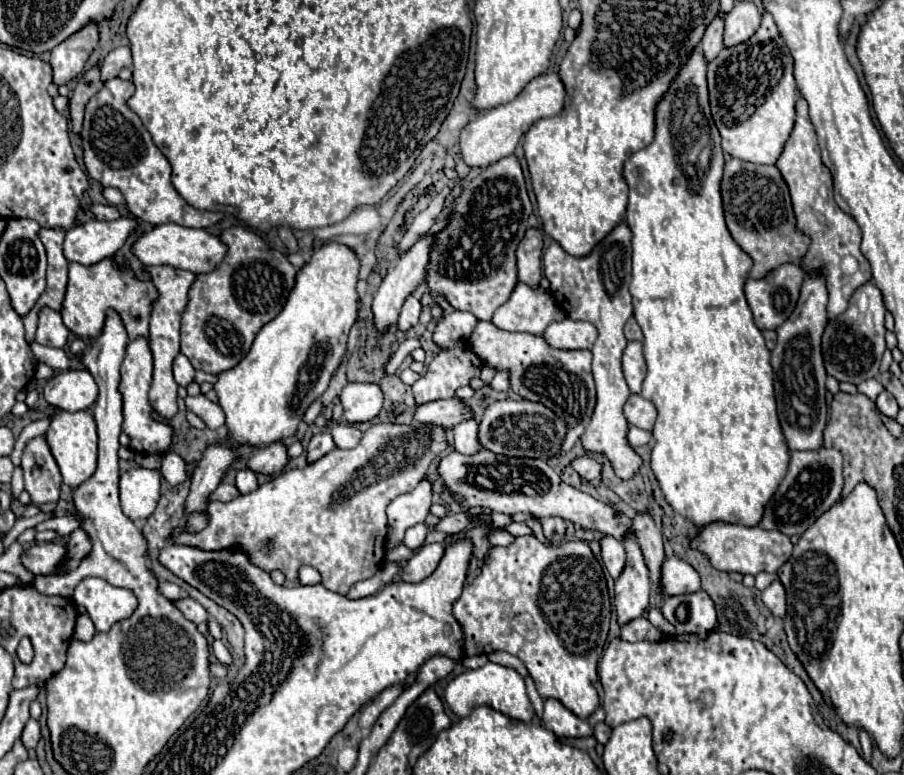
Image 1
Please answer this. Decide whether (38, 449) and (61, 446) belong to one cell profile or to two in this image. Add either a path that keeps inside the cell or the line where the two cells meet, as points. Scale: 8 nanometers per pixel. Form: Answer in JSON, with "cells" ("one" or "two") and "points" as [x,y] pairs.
{"cells":"two","points":[[45,436],[46,442],[48,443],[50,450],[52,451],[52,456],[54,456],[56,462],[58,463],[63,482]]}

